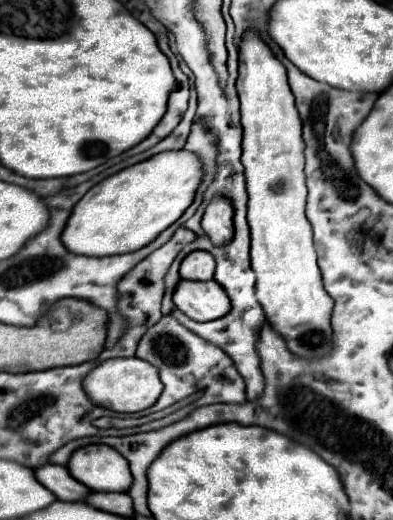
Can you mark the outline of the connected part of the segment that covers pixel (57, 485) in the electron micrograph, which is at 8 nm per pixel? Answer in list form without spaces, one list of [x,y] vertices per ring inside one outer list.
[[[44,465],[40,469],[34,471],[36,473],[36,479],[46,487],[50,489],[56,499],[60,501],[84,501],[86,495],[90,493],[90,489],[82,483],[78,483],[74,477],[70,477],[68,469],[62,467],[62,465]]]

